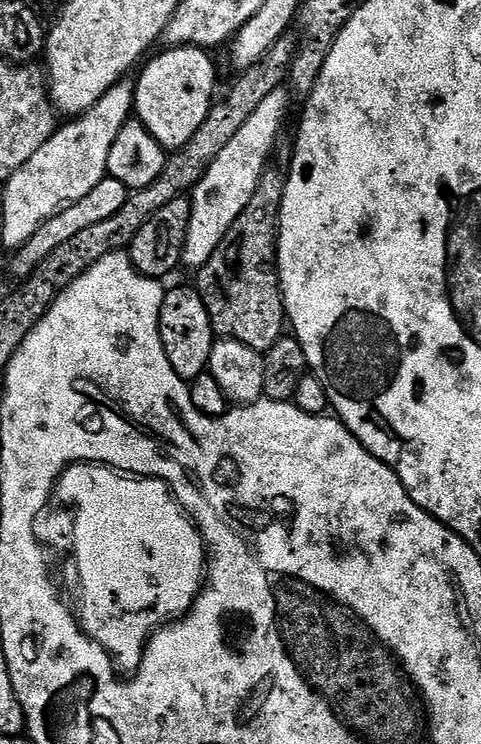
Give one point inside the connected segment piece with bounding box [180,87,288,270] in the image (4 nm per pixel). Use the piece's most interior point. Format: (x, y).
(229, 182)

